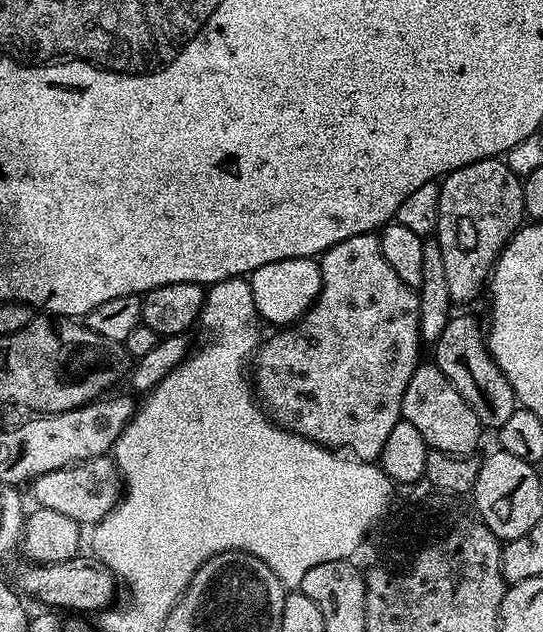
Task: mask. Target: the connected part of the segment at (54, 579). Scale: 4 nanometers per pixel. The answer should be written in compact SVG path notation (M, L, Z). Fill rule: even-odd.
M79 554L74 557L72 560L65 560L64 562L60 562L59 564L36 564L33 562L27 563L27 568L22 568L18 572L18 584L16 580L16 588L19 593L23 597L29 598L31 596L32 599L34 600L39 600L40 603L42 604L47 604L48 607L47 609L50 610L58 610L54 608L71 608L72 611L74 611L74 614L86 614L82 612L95 612L95 614L101 613L103 610L111 607L115 603L114 600L114 584L116 588L116 578L109 572L105 566L103 566L100 563L95 562L93 559L90 560L85 560L84 558L85 555Z

